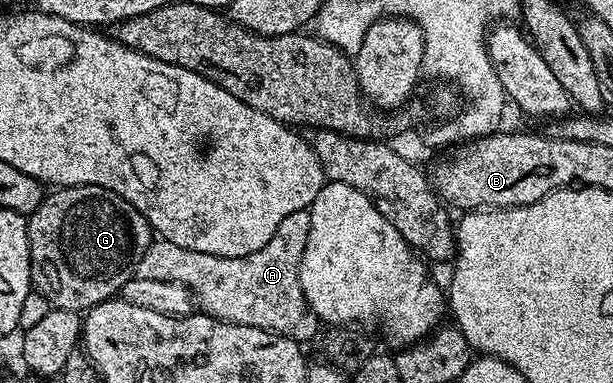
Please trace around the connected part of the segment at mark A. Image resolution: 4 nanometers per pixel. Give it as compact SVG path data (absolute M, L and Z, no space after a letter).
M294 211L281 221L277 233L257 253L249 253L245 257L217 257L209 253L197 253L193 249L185 249L181 245L173 245L167 239L160 238L145 249L145 253L134 264L135 275L149 277L152 281L171 281L185 285L192 293L198 310L204 315L212 315L214 319L224 319L226 323L260 327L262 331L271 331L300 345L307 345L319 335L321 322L313 309L306 303L299 280L299 266L305 253L306 238L309 237L310 213Z

